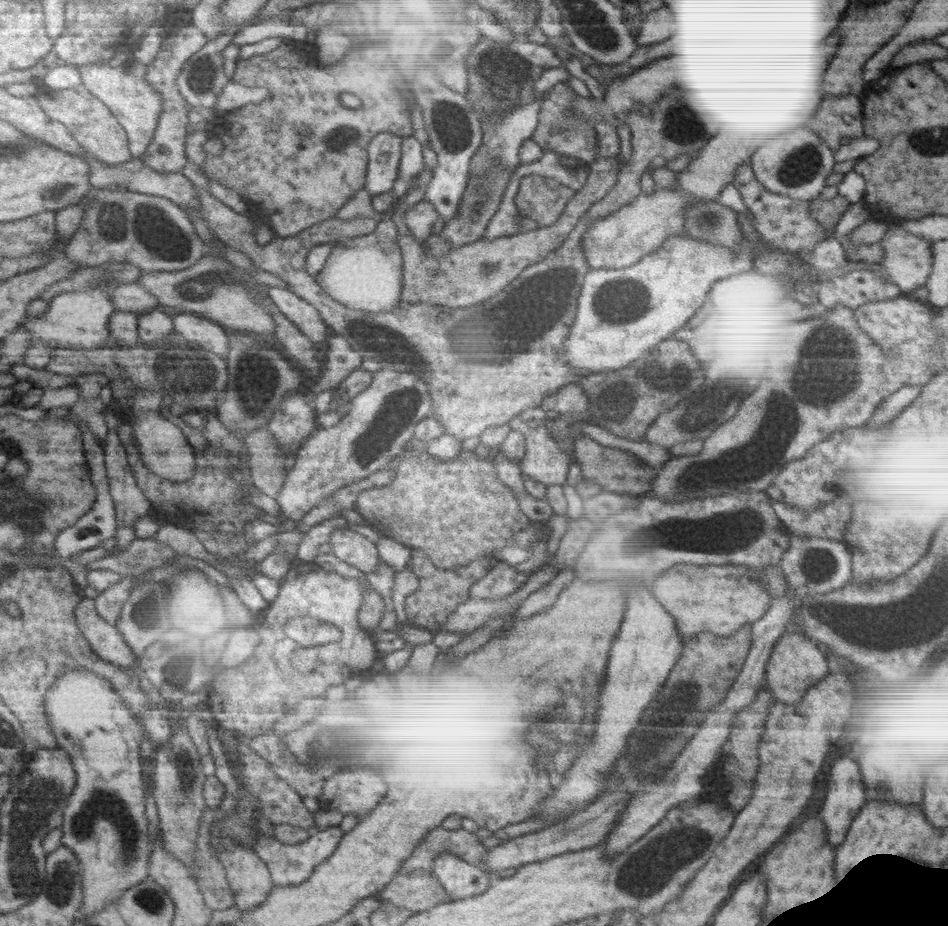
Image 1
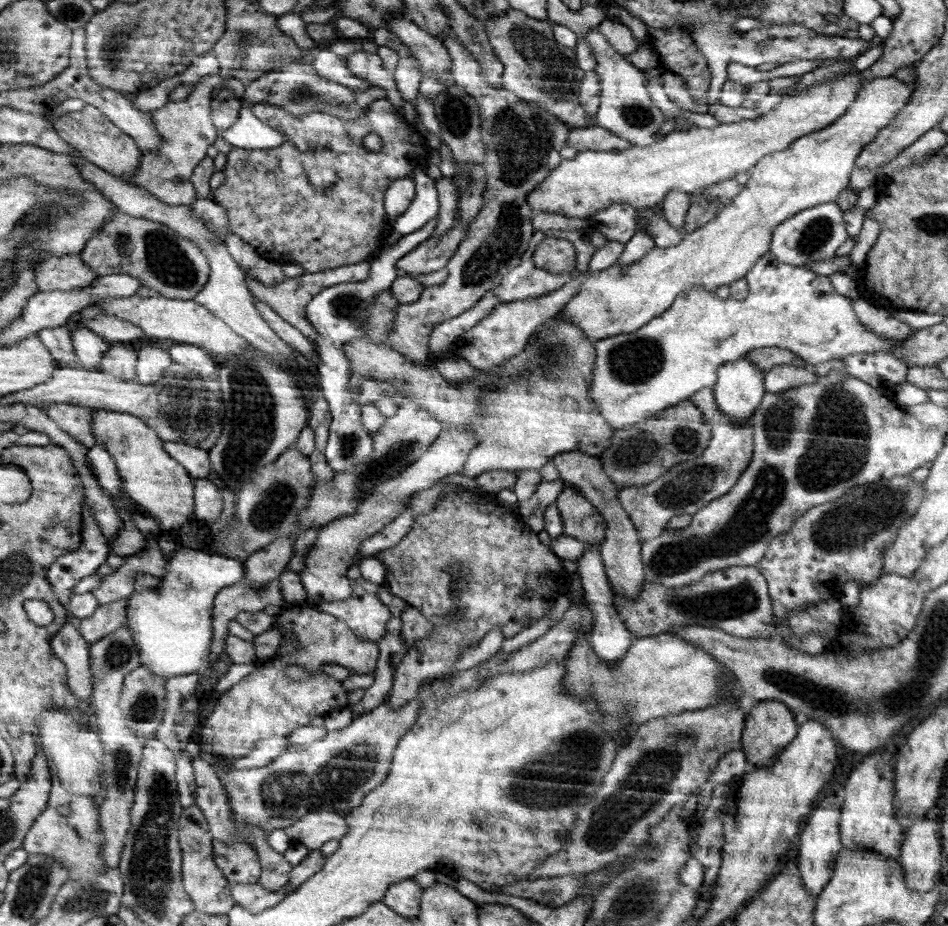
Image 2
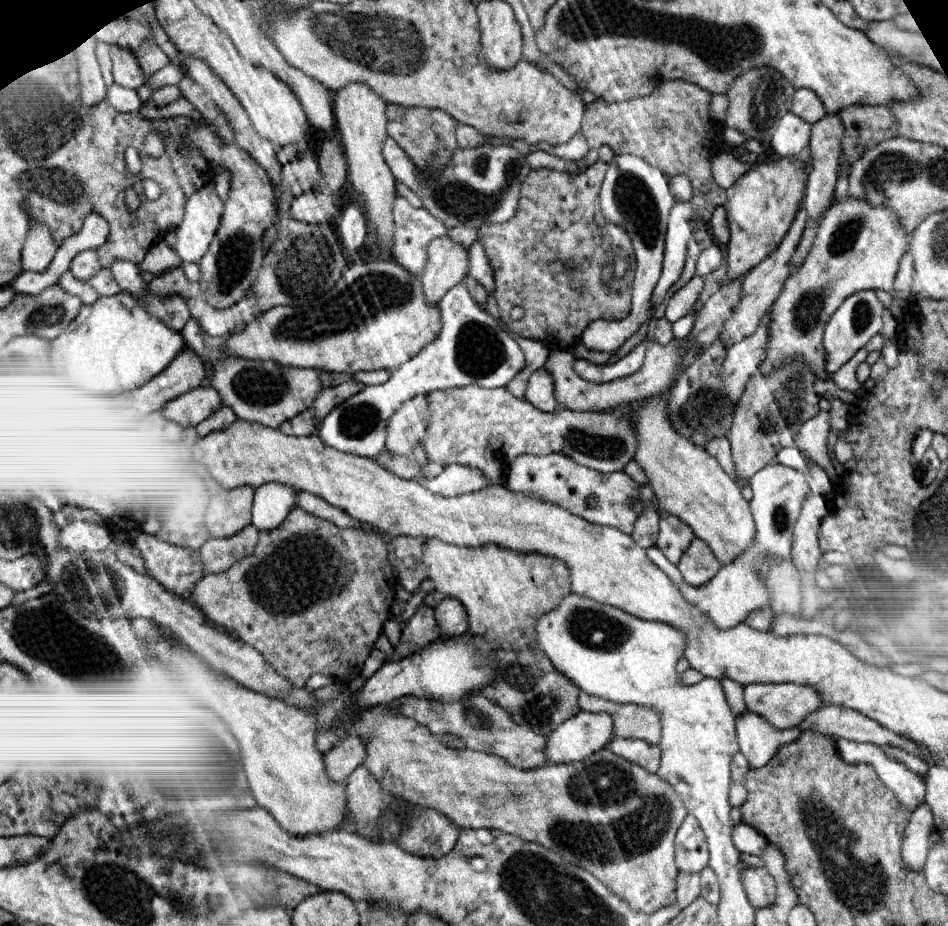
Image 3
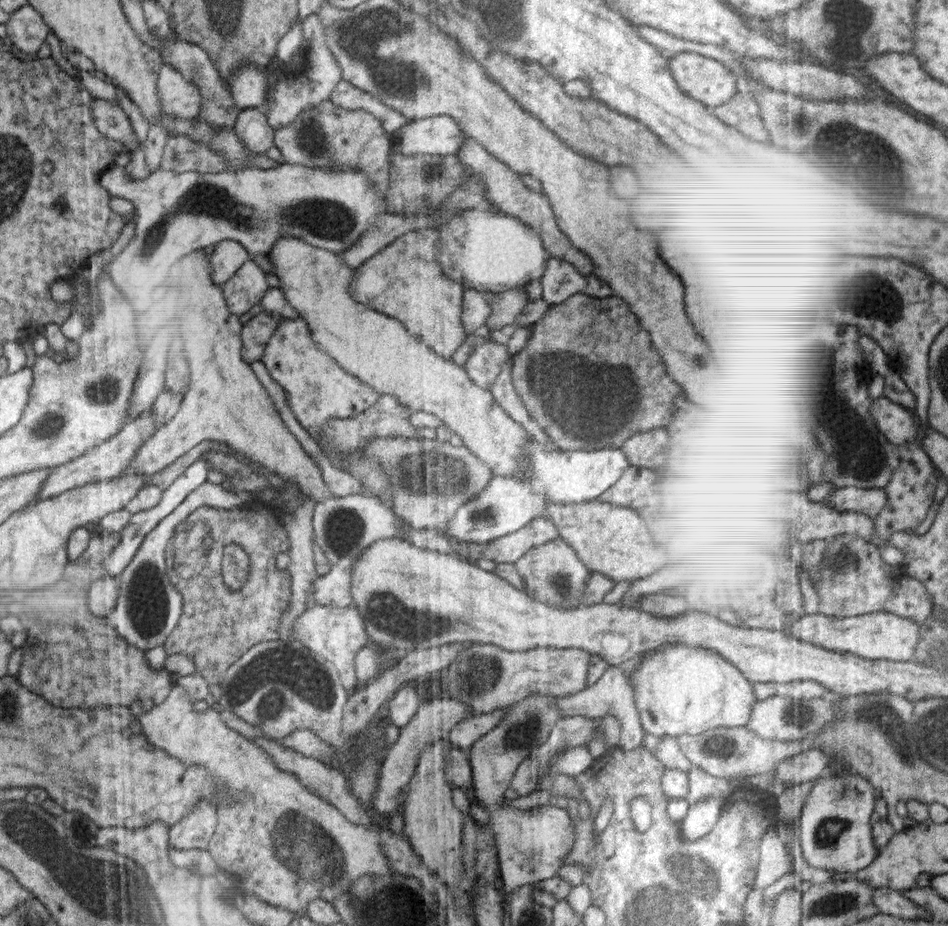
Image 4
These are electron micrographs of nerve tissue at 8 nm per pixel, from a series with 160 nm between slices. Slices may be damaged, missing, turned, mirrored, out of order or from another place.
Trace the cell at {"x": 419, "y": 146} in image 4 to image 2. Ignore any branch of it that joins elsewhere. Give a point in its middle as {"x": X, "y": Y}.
{"x": 740, "y": 385}

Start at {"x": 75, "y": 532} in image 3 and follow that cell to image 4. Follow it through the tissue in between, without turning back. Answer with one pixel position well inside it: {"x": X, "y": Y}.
{"x": 811, "y": 520}

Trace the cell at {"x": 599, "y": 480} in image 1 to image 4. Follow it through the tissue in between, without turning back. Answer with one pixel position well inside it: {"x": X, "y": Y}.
{"x": 506, "y": 304}

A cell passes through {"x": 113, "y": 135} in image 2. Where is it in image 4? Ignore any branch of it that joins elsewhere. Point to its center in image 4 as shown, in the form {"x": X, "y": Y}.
{"x": 196, "y": 830}

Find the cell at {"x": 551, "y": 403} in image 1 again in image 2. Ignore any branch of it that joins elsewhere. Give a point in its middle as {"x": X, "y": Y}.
{"x": 621, "y": 552}

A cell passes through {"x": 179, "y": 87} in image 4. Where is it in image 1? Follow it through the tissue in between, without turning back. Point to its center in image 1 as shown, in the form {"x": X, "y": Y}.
{"x": 796, "y": 164}

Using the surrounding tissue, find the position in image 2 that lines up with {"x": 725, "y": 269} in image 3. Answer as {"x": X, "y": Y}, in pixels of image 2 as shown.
{"x": 404, "y": 55}

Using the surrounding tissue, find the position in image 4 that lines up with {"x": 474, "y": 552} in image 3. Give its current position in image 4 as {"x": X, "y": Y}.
{"x": 429, "y": 350}

